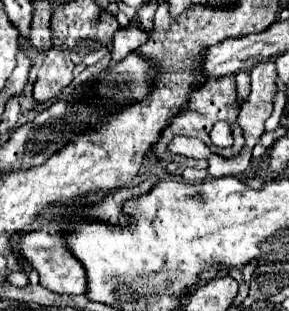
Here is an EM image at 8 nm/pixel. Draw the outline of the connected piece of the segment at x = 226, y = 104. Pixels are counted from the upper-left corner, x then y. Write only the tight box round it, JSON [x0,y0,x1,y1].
[154,75,244,167]

